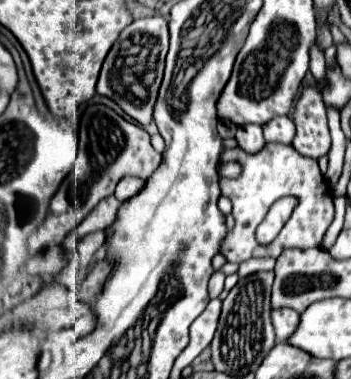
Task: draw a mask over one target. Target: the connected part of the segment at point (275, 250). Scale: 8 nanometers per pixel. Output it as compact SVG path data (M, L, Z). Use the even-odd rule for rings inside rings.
M269 143L261 153L249 157L247 153L241 153L241 149L225 149L221 155L223 161L239 161L241 159L241 175L235 179L219 179L221 185L221 195L229 197L233 203L233 217L235 217L235 229L229 231L229 235L223 241L221 253L231 261L231 263L243 263L251 257L279 257L283 249L287 247L299 247L299 249L309 249L309 247L319 247L321 239L327 231L327 227L333 221L333 199L329 193L329 185L325 183L319 165L315 159L307 159L299 155L291 145L279 145L279 143ZM293 195L297 197L301 211L293 211L291 219L285 223L281 233L277 235L275 241L269 245L259 245L255 239L255 229L257 225L265 219L269 207L285 197Z

